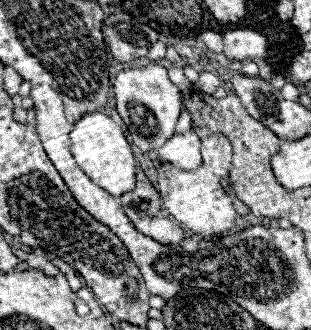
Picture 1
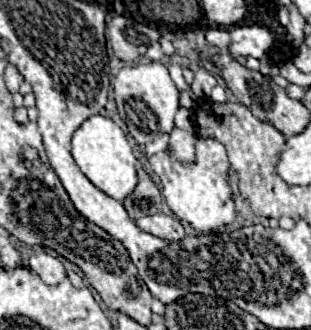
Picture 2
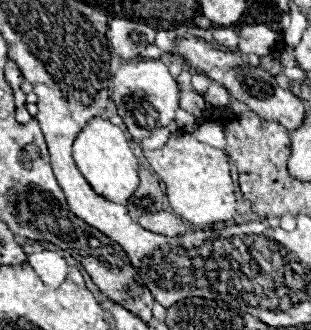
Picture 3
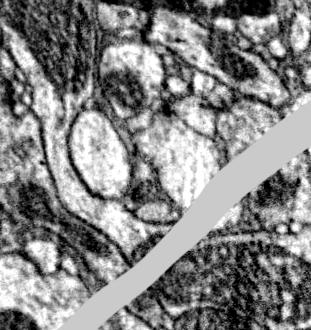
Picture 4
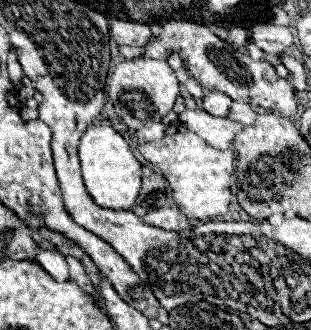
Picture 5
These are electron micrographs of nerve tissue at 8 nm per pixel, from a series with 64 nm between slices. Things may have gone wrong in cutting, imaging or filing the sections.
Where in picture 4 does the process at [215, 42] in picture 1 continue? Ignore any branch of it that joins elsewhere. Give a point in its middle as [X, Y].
[227, 24]

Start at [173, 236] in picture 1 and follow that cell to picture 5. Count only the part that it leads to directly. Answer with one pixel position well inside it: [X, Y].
[169, 219]

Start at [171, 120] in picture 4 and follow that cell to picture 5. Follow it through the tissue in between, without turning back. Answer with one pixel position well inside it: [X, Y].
[204, 181]

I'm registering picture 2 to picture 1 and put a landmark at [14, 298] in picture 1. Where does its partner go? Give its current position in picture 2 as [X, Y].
[14, 298]

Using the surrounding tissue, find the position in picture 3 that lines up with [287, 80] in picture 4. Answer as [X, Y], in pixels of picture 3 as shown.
[298, 93]

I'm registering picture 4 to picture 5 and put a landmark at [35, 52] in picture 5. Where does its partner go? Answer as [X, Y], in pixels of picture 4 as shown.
[27, 42]

